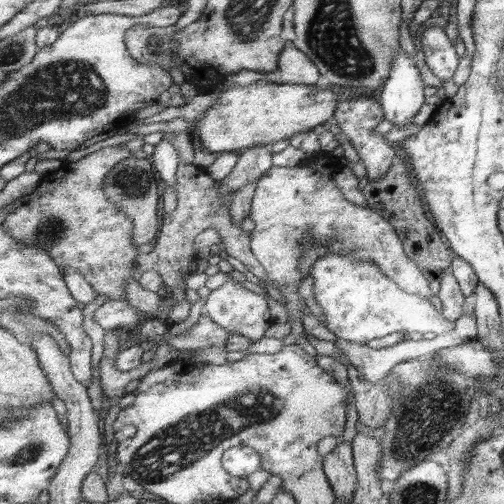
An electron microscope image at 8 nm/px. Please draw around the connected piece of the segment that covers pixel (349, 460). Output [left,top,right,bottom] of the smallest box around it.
[324,435,359,501]

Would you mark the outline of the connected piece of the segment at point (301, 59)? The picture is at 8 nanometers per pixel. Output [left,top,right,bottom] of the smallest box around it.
[279,44,321,84]

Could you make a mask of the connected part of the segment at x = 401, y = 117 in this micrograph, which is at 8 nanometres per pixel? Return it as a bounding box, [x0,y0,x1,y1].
[380,50,425,128]

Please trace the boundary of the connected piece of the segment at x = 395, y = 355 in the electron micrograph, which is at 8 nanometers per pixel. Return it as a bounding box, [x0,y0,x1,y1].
[335,338,421,383]

